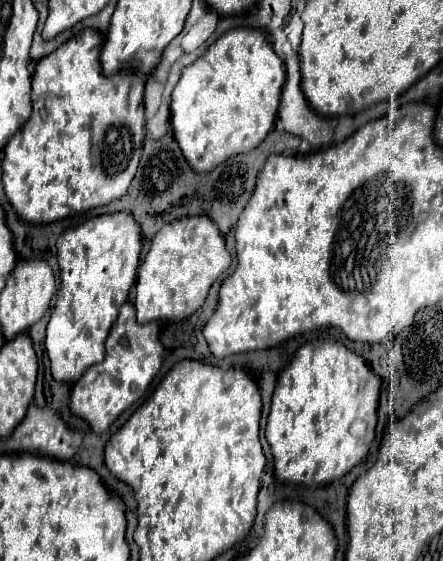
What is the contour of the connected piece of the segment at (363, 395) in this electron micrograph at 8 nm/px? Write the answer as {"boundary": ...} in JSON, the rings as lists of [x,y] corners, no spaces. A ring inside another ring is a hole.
{"boundary":[[[316,339],[298,349],[290,365],[280,373],[266,423],[266,439],[274,455],[274,473],[280,481],[298,485],[326,485],[346,475],[368,453],[374,441],[376,409],[382,379],[372,373],[364,359],[348,351],[336,339]]]}

